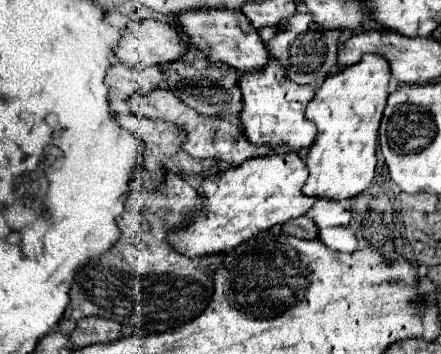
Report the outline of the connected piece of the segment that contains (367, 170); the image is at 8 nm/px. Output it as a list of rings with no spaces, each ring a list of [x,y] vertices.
[[[367,55],[359,65],[339,69],[325,77],[315,97],[307,105],[307,119],[317,125],[319,137],[309,147],[305,159],[309,179],[303,185],[305,195],[347,199],[363,193],[375,177],[377,165],[377,131],[383,117],[383,109],[389,97],[391,71],[383,57]]]

